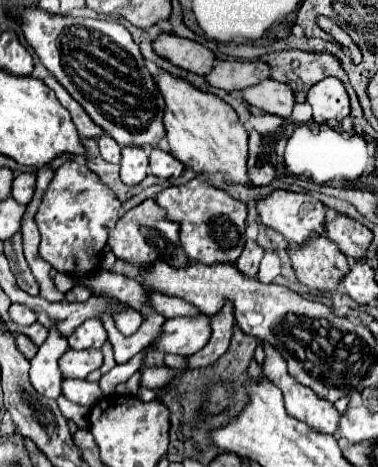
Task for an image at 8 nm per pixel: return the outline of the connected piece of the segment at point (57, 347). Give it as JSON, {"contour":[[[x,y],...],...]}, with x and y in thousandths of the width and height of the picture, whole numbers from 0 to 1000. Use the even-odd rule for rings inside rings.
{"contour":[[[143,702],[127,715],[127,728],[106,741],[101,758],[79,771],[79,818],[122,852],[159,848],[164,801],[153,792],[153,767],[180,745],[175,724],[164,724]]]}

